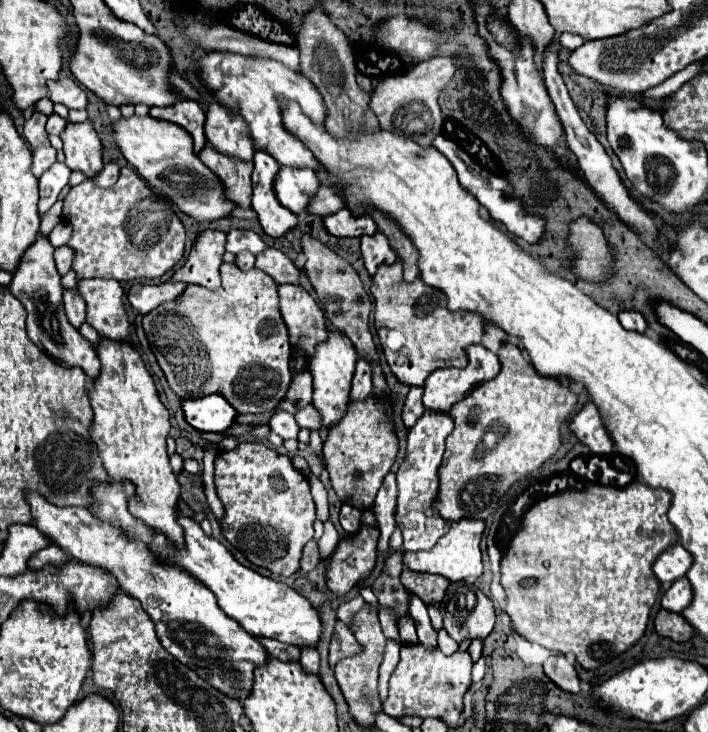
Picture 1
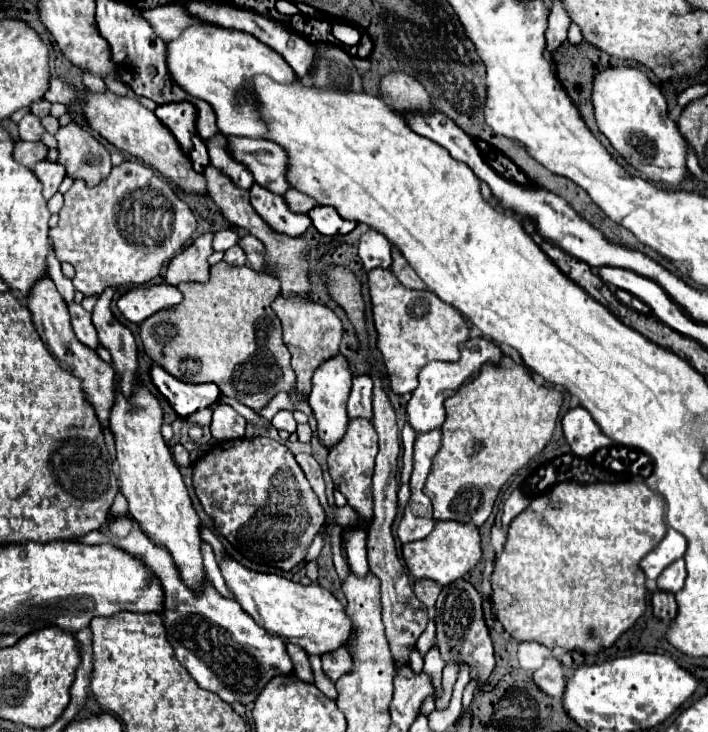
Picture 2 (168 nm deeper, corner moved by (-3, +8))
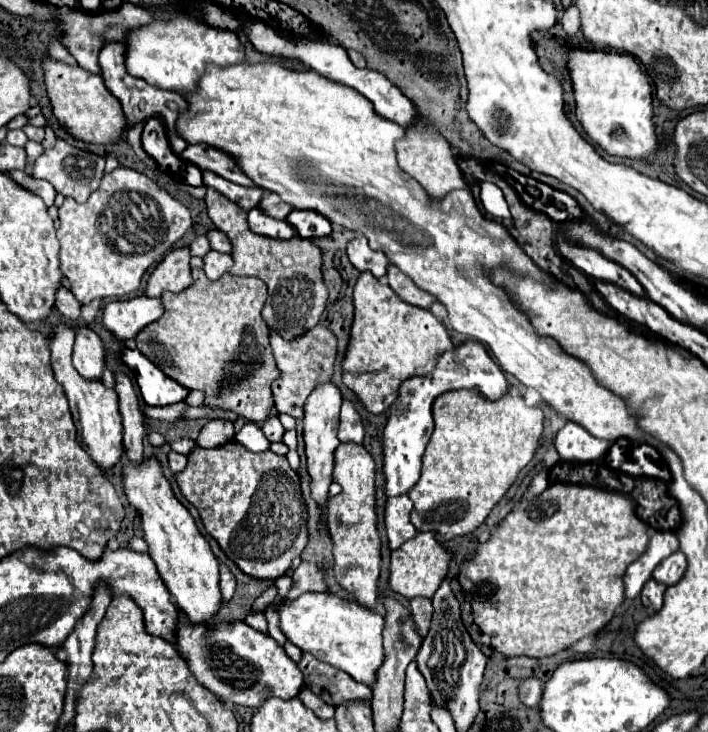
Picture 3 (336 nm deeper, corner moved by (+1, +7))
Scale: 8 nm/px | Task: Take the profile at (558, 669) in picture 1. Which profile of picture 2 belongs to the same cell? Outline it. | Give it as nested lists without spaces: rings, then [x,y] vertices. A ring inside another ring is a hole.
[[[547,658],[545,664],[533,674],[535,678],[535,684],[549,696],[557,696],[561,698],[565,694],[565,684],[567,684],[567,678],[565,678],[565,668],[563,664],[557,660],[557,658]]]

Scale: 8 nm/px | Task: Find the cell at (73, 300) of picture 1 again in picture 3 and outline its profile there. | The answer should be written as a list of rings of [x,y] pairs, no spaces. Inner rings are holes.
[[[81,327],[75,337],[73,347],[73,365],[77,367],[79,375],[89,381],[99,381],[105,369],[103,361],[103,345],[95,331]]]

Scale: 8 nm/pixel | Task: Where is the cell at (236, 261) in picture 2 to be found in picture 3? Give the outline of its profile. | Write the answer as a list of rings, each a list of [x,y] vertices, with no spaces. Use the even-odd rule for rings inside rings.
[[[211,251],[211,253],[207,253],[205,259],[203,259],[203,271],[205,271],[205,275],[207,275],[211,281],[215,281],[215,279],[219,279],[219,277],[225,273],[225,269],[229,269],[231,261],[233,261],[233,259],[231,259],[229,255],[219,253],[219,251]]]

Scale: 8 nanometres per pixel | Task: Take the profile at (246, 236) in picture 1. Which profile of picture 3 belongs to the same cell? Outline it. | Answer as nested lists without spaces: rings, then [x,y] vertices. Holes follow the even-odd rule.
[[[199,235],[199,237],[195,237],[195,239],[191,241],[191,245],[189,245],[189,251],[191,251],[191,255],[205,257],[205,253],[209,253],[209,251],[211,251],[207,237],[205,237],[205,235]]]

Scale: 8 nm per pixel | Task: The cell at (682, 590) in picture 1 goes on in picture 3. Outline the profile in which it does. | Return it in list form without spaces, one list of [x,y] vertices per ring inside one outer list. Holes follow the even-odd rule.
[[[675,551],[655,567],[653,579],[659,583],[665,583],[665,585],[675,585],[683,577],[685,569],[687,569],[685,555],[681,551]]]

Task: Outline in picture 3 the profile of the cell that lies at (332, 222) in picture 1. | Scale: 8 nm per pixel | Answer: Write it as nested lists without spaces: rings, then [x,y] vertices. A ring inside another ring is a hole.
[[[291,211],[285,221],[289,225],[293,225],[297,235],[303,237],[303,239],[323,237],[323,235],[331,233],[329,219],[325,219],[325,217],[321,217],[319,213],[313,213],[313,211]]]

